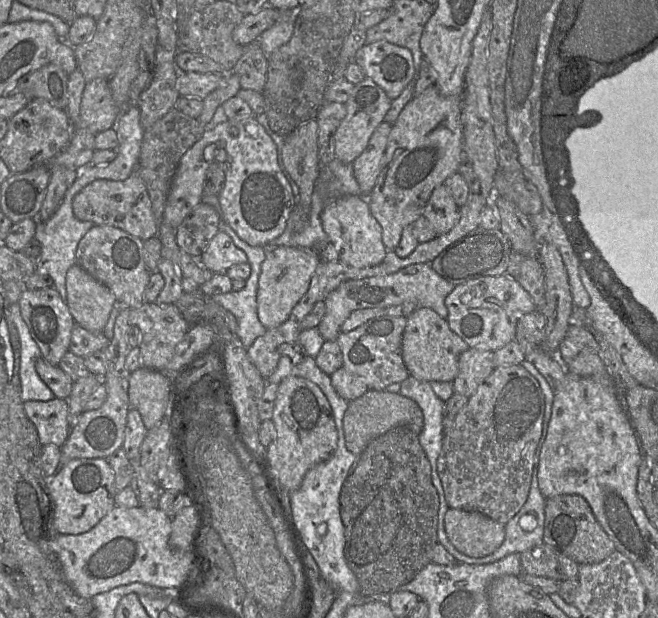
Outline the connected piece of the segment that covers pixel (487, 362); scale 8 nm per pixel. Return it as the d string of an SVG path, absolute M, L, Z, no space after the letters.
M469 348L460 354L458 368L458 374L453 381L454 393L470 398L494 370L494 352Z

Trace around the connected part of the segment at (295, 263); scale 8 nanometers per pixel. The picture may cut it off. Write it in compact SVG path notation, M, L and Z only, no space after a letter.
M283 245L266 249L257 291L258 318L266 329L278 327L288 319L294 306L307 292L319 262L315 249Z

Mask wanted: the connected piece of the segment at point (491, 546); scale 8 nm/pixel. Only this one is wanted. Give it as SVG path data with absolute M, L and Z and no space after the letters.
M449 508L444 529L454 548L471 558L482 558L496 551L505 538L505 525L474 511Z

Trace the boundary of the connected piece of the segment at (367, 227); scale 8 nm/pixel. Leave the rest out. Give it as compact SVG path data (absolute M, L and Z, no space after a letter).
M345 195L328 199L321 222L329 242L337 251L339 261L355 268L366 268L380 264L387 249L382 242L382 229L370 211L368 199L363 196Z

